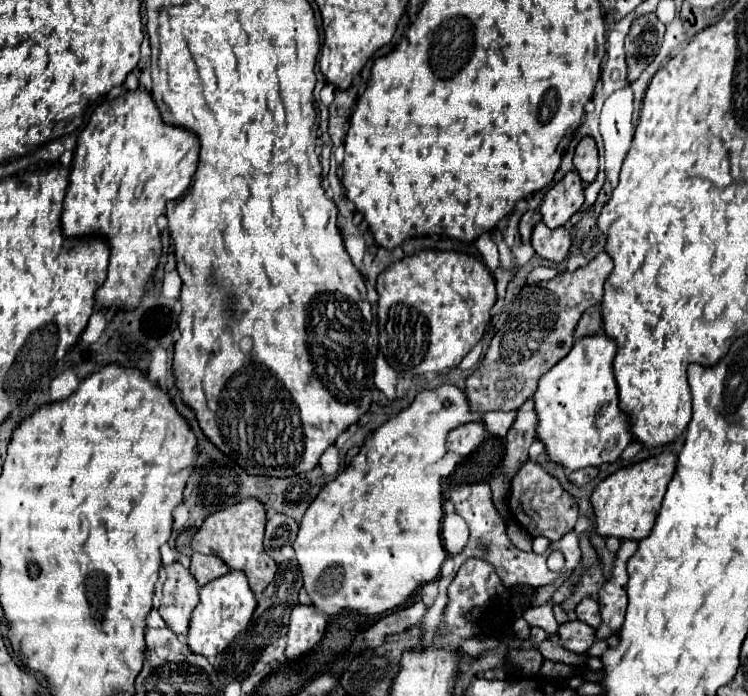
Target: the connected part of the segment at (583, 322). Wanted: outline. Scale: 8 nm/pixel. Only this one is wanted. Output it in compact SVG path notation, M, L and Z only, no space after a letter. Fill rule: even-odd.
M595 305L591 309L587 309L583 313L583 317L579 319L577 327L575 327L575 337L585 337L585 335L593 335L599 333L603 327L603 317L601 317L601 305Z

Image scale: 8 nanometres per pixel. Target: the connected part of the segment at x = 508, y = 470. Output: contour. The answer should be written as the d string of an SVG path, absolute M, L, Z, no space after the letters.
M527 399L517 409L517 417L507 433L507 453L503 461L503 471L509 479L527 461L527 451L535 439L537 439L537 413L531 399Z

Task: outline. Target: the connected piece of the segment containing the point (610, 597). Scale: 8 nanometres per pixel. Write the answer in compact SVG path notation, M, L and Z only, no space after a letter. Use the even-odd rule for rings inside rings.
M627 539L623 541L617 561L613 567L613 577L605 583L605 587L599 591L599 607L601 607L601 617L603 623L597 629L597 641L593 647L587 651L589 655L603 655L607 651L607 641L609 637L617 637L619 629L625 621L625 609L627 609L627 559L637 551L639 541Z

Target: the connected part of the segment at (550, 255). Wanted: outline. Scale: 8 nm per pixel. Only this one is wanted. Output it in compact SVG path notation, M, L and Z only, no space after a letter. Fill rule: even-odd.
M543 221L535 225L533 235L531 235L531 245L535 249L535 253L541 259L547 261L555 261L561 263L571 247L571 235L567 233L565 227L557 227L557 229L549 229Z

